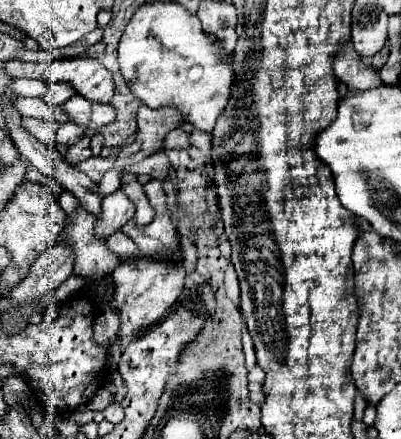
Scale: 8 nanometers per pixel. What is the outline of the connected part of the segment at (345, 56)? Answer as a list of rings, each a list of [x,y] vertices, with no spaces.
[[[346,43],[342,55],[334,59],[334,73],[350,91],[368,91],[382,85],[378,71],[362,61],[352,43]]]

